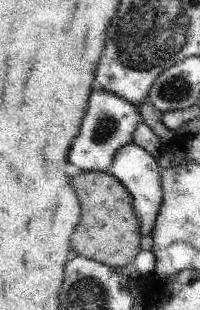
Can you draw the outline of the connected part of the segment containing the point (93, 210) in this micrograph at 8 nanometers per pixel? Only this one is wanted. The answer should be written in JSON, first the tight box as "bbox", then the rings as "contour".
{"bbox":[74,171,145,268],"contour":[[[82,171],[81,174],[82,176],[74,178],[84,204],[83,219],[76,230],[74,248],[89,259],[116,268],[130,266],[145,248],[142,222],[136,214],[134,196],[124,186],[124,181],[111,172]]]}

